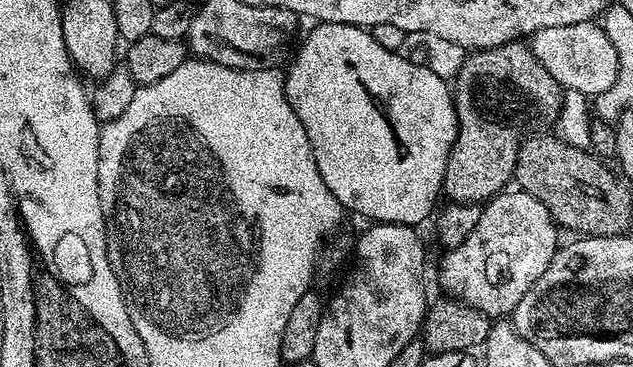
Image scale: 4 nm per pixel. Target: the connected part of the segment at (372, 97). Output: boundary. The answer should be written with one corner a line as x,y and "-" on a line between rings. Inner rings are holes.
317,23
312,26
314,29
305,37
305,42
297,49
293,62
289,65
289,73
284,74
285,94
303,127
307,131
307,139
313,148
315,163
323,183
335,199
339,199
342,210
358,213
361,217
370,217
368,220
373,223
384,223
387,225
412,225
420,226
420,221
425,217
425,201
432,199
436,193
442,192
445,183
445,168
451,147
457,138
457,106
454,94
450,86
440,77
431,71
428,64
416,65
413,61
401,57
400,52
392,53
387,47
379,47
375,43
372,32
360,25
344,25
343,23

